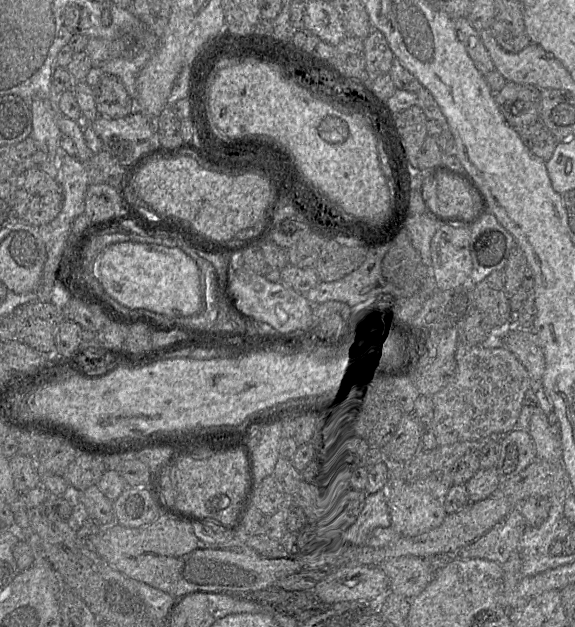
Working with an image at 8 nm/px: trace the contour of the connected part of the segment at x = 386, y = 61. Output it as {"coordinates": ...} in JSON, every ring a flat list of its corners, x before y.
{"coordinates":[[379,30,371,32,363,39,366,71,370,78,387,74,394,61,394,54]]}

